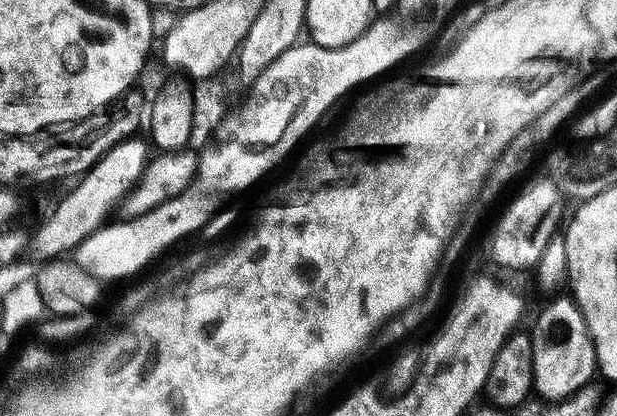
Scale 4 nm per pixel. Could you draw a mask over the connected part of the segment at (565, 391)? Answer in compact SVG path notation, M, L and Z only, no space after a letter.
M570 297L559 298L545 307L529 333L533 348L533 390L540 399L562 400L588 385L591 377L596 377L595 345L579 305Z

